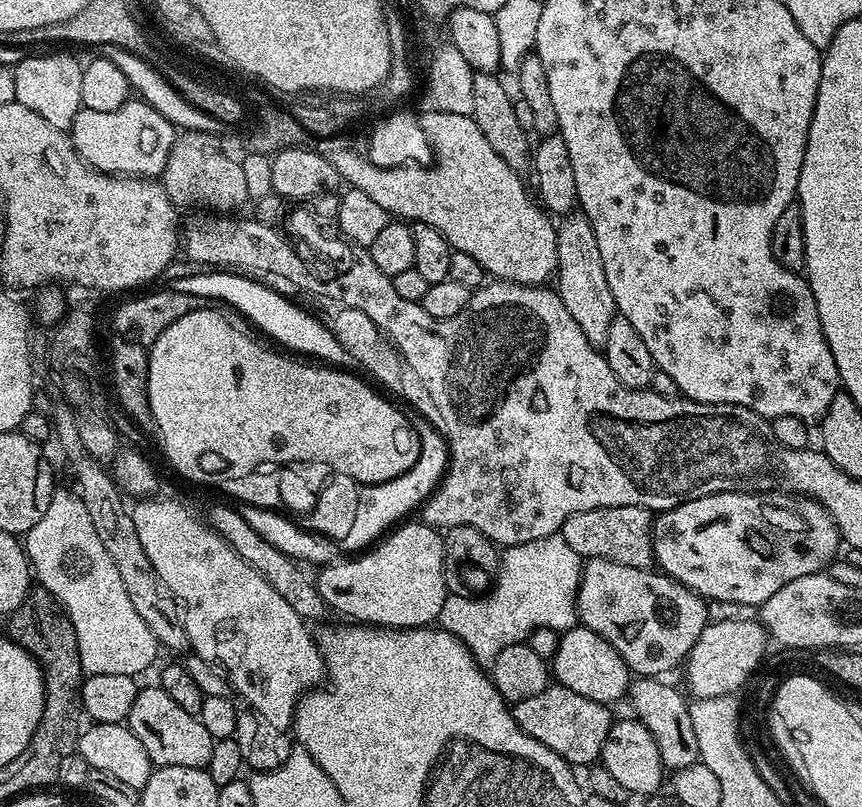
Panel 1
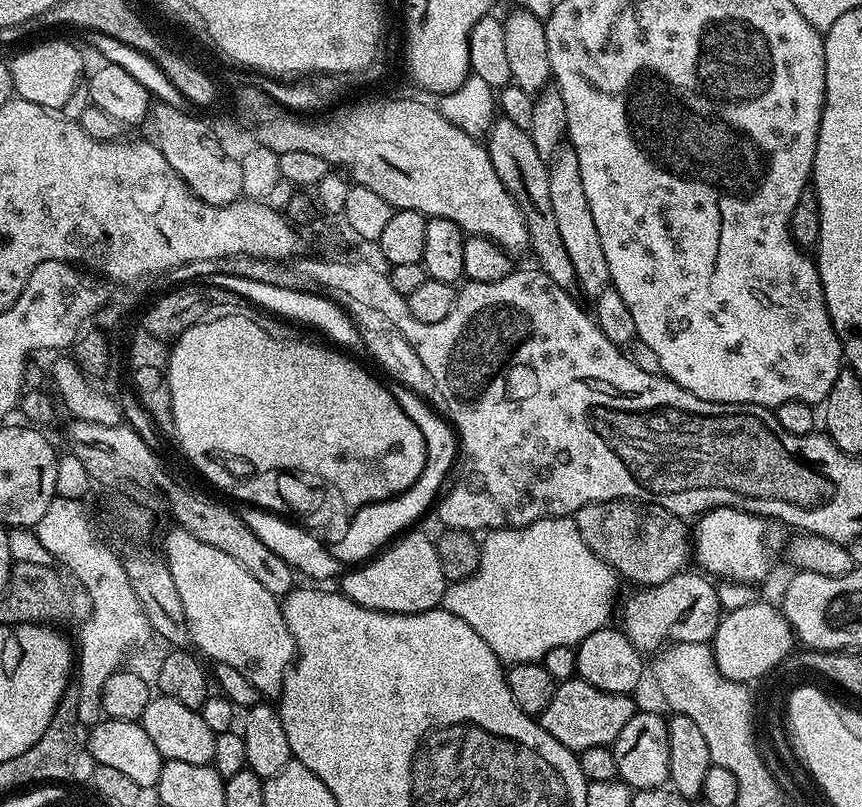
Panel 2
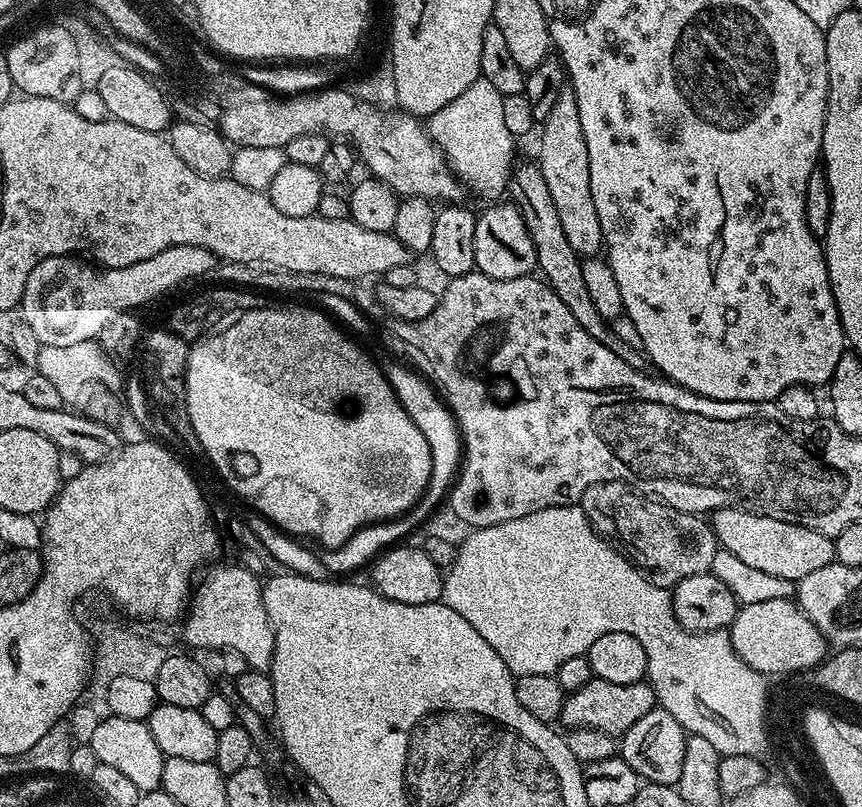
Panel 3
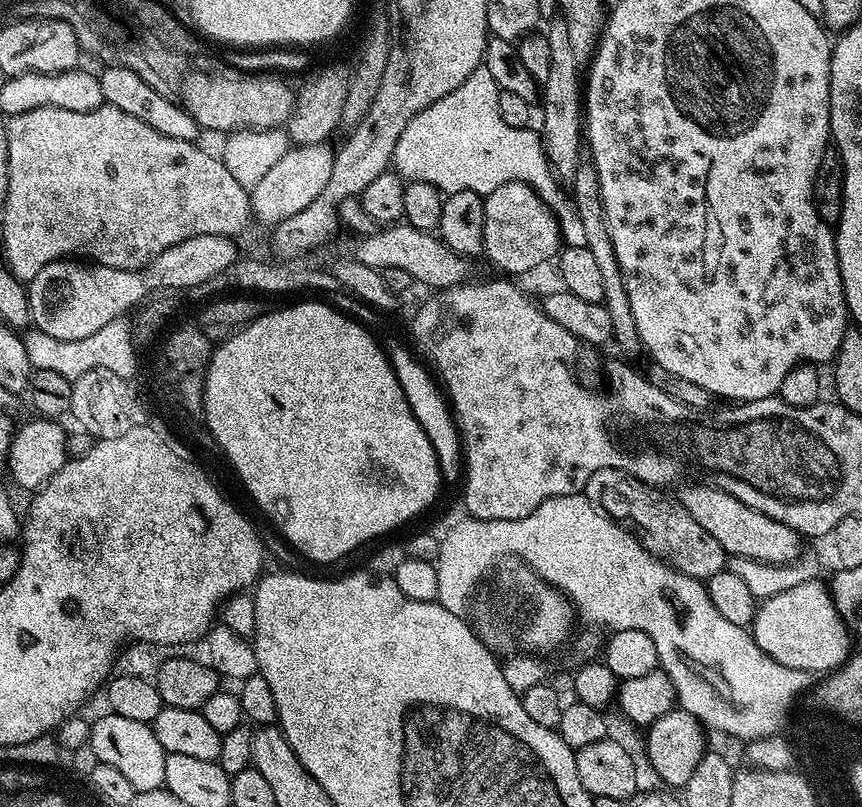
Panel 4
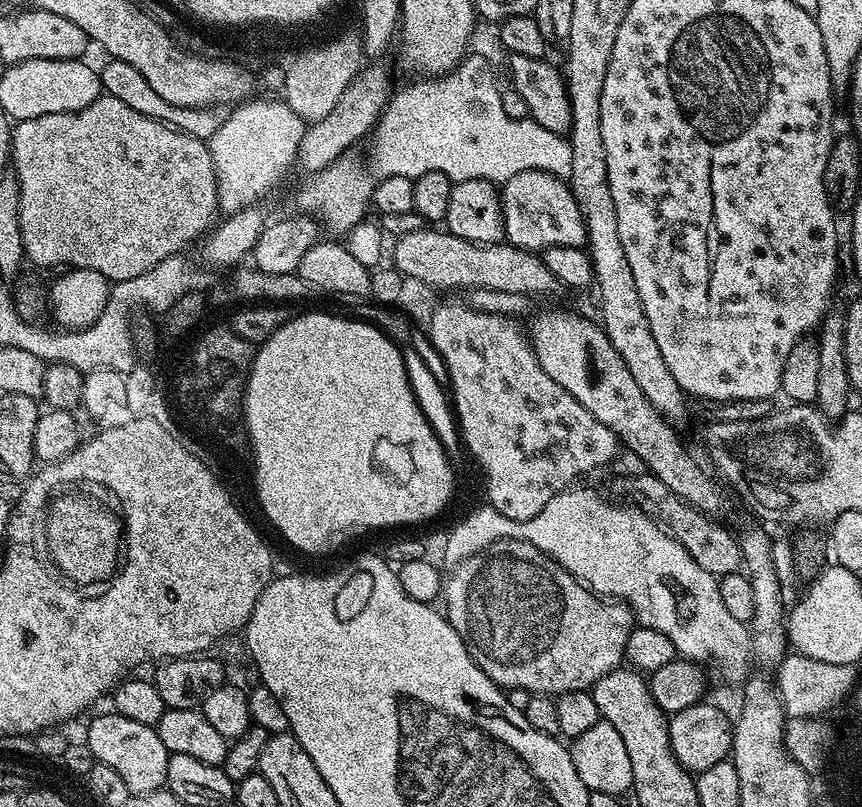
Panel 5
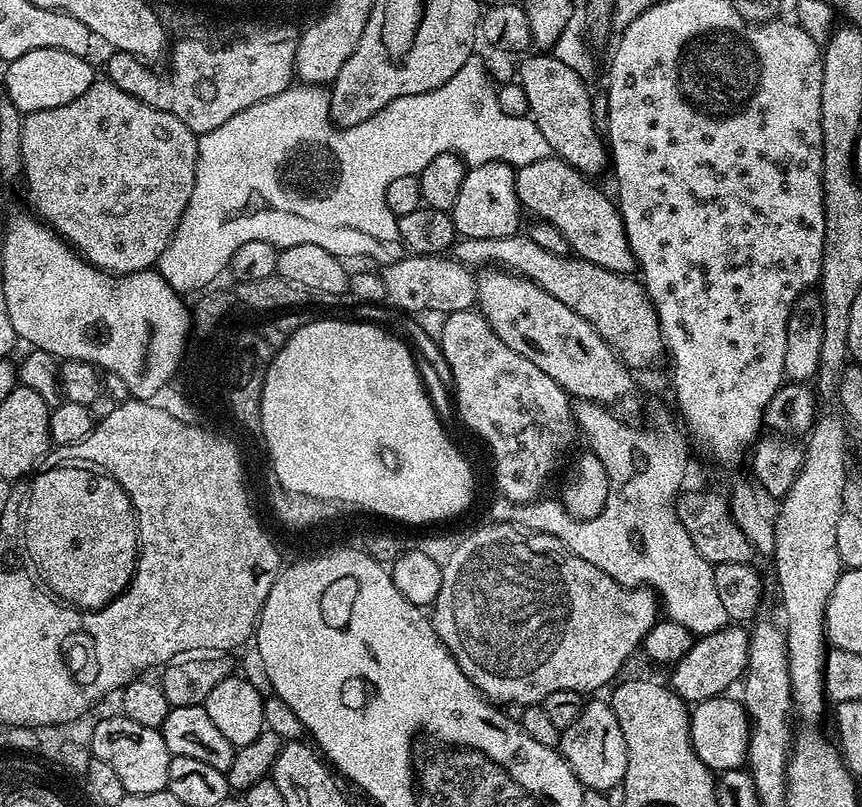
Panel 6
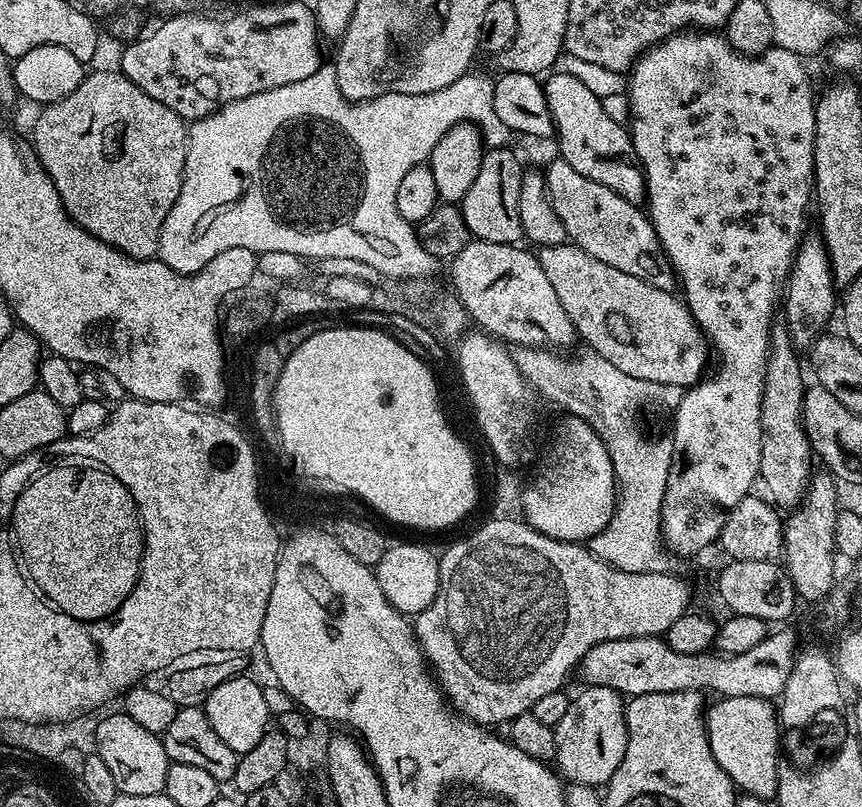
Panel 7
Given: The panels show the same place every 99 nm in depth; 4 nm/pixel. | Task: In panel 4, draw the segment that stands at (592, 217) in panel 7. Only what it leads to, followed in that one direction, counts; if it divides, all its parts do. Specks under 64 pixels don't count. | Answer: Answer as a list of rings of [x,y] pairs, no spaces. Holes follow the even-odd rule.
[[[520,180],[506,182],[506,186],[498,186],[498,190],[483,197],[483,202],[483,255],[488,256],[489,262],[500,271],[497,273],[512,278],[524,276],[542,267],[548,259],[551,261],[559,253],[562,247],[560,224],[552,217],[555,216],[553,209],[540,201],[540,196],[531,186]]]

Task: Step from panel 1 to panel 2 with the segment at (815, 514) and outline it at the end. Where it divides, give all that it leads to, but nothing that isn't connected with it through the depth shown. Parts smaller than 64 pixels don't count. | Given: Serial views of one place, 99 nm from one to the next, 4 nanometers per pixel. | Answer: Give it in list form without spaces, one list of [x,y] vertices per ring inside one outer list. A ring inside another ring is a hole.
[[[712,508],[703,513],[695,524],[690,532],[690,552],[695,563],[696,560],[700,563],[699,571],[712,578],[737,580],[743,584],[755,585],[756,580],[767,578],[776,555],[779,552],[781,555],[786,538],[785,529],[779,523],[737,508]]]

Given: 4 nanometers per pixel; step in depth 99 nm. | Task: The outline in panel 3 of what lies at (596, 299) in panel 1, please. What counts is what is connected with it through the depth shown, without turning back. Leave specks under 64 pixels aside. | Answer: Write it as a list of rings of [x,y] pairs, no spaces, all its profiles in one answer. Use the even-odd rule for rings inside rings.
[[[566,86],[560,91],[558,102],[554,102],[550,114],[539,128],[538,167],[549,187],[555,209],[558,210],[563,233],[570,246],[581,257],[595,257],[601,251],[604,235],[598,222],[598,210],[594,210],[594,198],[590,194],[590,154],[586,154],[586,138],[582,138],[582,122],[578,122],[578,102],[571,87]]]

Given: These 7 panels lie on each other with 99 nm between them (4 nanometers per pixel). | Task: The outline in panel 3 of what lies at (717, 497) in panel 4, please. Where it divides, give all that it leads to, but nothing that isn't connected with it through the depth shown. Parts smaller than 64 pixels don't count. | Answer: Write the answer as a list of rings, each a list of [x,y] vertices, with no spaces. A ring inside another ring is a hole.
[[[717,508],[711,513],[710,523],[716,543],[723,551],[734,554],[734,558],[746,562],[746,566],[754,566],[754,570],[774,574],[774,578],[798,582],[806,578],[806,574],[830,566],[836,558],[833,537],[801,524],[747,512],[745,508]]]

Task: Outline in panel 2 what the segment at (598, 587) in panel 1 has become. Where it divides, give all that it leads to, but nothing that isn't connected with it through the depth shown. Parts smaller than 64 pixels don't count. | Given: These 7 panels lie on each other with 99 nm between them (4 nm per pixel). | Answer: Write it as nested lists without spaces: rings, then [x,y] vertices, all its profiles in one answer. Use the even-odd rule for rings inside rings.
[[[685,570],[666,582],[640,586],[635,591],[624,600],[622,630],[642,654],[656,654],[673,644],[708,644],[718,630],[722,609],[716,584],[699,571]]]

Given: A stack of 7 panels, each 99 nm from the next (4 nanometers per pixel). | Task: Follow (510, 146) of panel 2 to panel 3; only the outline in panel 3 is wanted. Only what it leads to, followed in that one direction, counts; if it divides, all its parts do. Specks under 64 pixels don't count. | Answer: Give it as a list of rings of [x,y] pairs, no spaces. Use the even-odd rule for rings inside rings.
[[[534,164],[532,166],[517,165],[509,179],[508,192],[512,194],[511,199],[522,213],[523,221],[526,222],[527,230],[534,242],[537,267],[540,269],[541,275],[558,294],[558,298],[565,303],[570,314],[574,315],[586,334],[590,334],[595,341],[604,345],[604,336],[608,336],[608,331],[612,329],[611,325],[604,321],[598,310],[595,309],[594,302],[591,301],[586,282],[582,277],[583,261],[579,253],[576,253],[570,246],[566,234],[563,233],[558,210],[555,209],[554,200],[550,195],[546,180],[542,178],[539,167]]]

